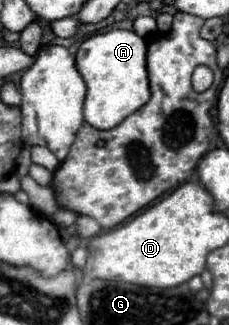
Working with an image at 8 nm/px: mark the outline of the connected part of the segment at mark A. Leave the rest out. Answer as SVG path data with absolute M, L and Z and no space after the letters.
M111 30L97 34L79 46L75 64L87 84L87 96L83 104L83 116L87 124L97 130L111 130L151 98L145 56L147 44L133 30Z

